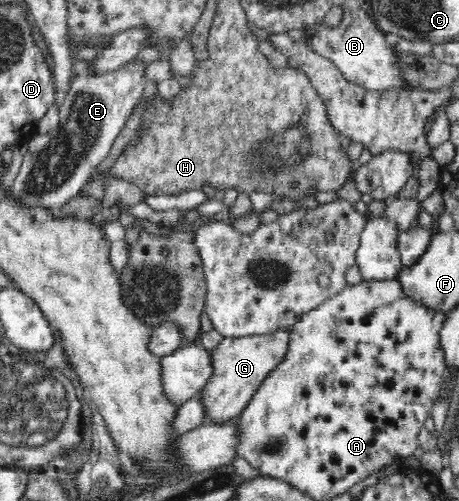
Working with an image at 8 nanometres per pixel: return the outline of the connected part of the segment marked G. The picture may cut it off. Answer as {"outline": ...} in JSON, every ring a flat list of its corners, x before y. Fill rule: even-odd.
{"outline":[[284,329,267,335,224,338,215,349,211,349,215,373,200,394,207,406,208,421,226,422,237,419,243,413,271,371,285,361,290,336,290,330]]}

